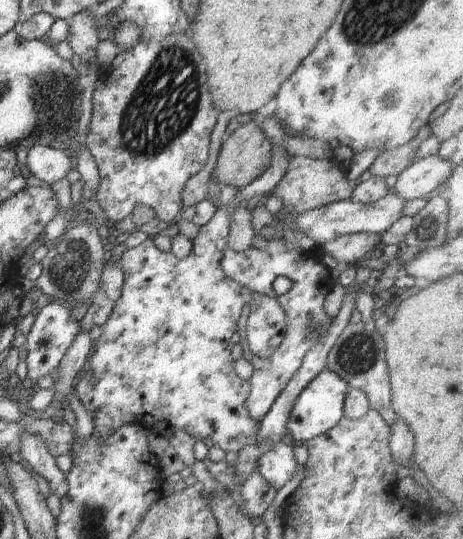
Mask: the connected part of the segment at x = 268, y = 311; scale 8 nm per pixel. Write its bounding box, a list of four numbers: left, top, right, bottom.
[74,145,290,452]

